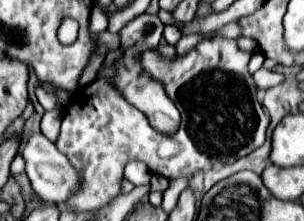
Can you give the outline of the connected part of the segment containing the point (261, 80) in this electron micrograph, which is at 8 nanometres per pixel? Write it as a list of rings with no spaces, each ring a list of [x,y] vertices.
[[[258,69],[254,73],[254,81],[256,81],[256,87],[258,89],[270,89],[274,85],[280,85],[284,83],[288,77],[284,73],[278,73],[278,71],[270,71],[270,69]]]

